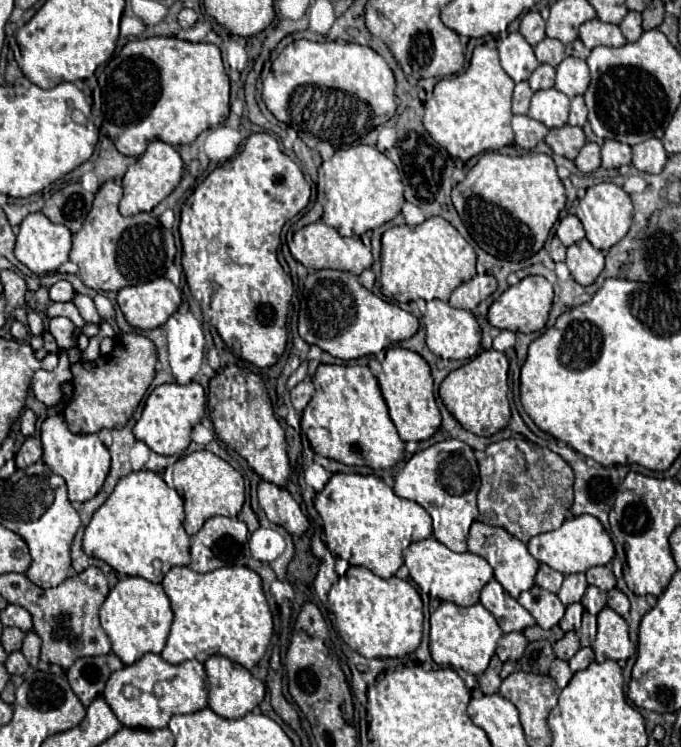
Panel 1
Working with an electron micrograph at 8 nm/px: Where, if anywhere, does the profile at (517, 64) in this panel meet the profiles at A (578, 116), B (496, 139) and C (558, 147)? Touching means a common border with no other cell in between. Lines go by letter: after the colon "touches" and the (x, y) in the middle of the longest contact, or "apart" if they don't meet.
A: apart
B: touches (507, 73)
C: apart

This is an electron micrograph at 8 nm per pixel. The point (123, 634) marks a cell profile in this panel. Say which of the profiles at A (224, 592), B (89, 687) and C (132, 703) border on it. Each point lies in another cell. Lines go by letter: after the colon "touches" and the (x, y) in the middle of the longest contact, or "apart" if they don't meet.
A: touches (172, 613)
B: touches (118, 658)
C: touches (142, 656)

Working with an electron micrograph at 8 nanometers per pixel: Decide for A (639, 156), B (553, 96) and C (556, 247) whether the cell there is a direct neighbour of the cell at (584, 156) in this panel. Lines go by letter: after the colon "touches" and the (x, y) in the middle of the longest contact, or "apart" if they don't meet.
A: apart
B: apart
C: apart

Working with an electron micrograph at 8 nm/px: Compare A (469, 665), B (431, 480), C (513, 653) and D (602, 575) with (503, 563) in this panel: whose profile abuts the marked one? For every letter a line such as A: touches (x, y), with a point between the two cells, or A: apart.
A: apart
B: touches (467, 534)
C: apart
D: apart

